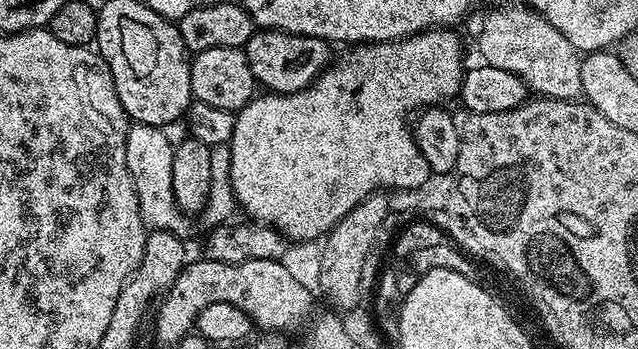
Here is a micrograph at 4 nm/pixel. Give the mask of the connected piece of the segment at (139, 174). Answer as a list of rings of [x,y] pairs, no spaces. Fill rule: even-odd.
[[[142,122],[130,125],[127,132],[127,168],[139,196],[139,212],[146,231],[166,230],[185,240],[188,239],[190,219],[178,208],[175,192],[171,188],[174,143],[169,142],[165,134],[168,133],[159,126],[148,126]]]

